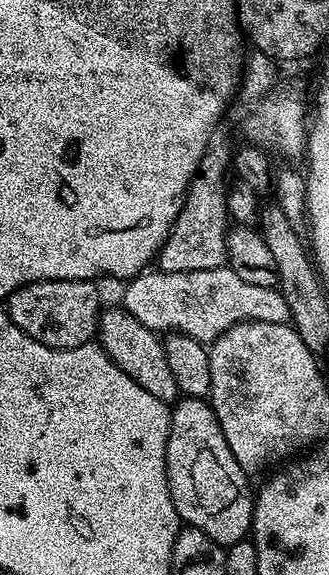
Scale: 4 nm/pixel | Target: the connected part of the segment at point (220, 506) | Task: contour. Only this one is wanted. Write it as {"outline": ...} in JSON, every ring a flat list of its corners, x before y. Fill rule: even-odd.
{"outline":[[184,396,171,407,171,411,166,444,166,476,170,496,181,523,187,524,191,529,206,532,210,540,225,548,245,541,252,528,254,490,253,487,248,487,249,475,238,464,238,460,234,460,234,452,230,452,230,444,226,444,226,436,222,436,222,428,218,424,218,416,212,410,211,401]]}

